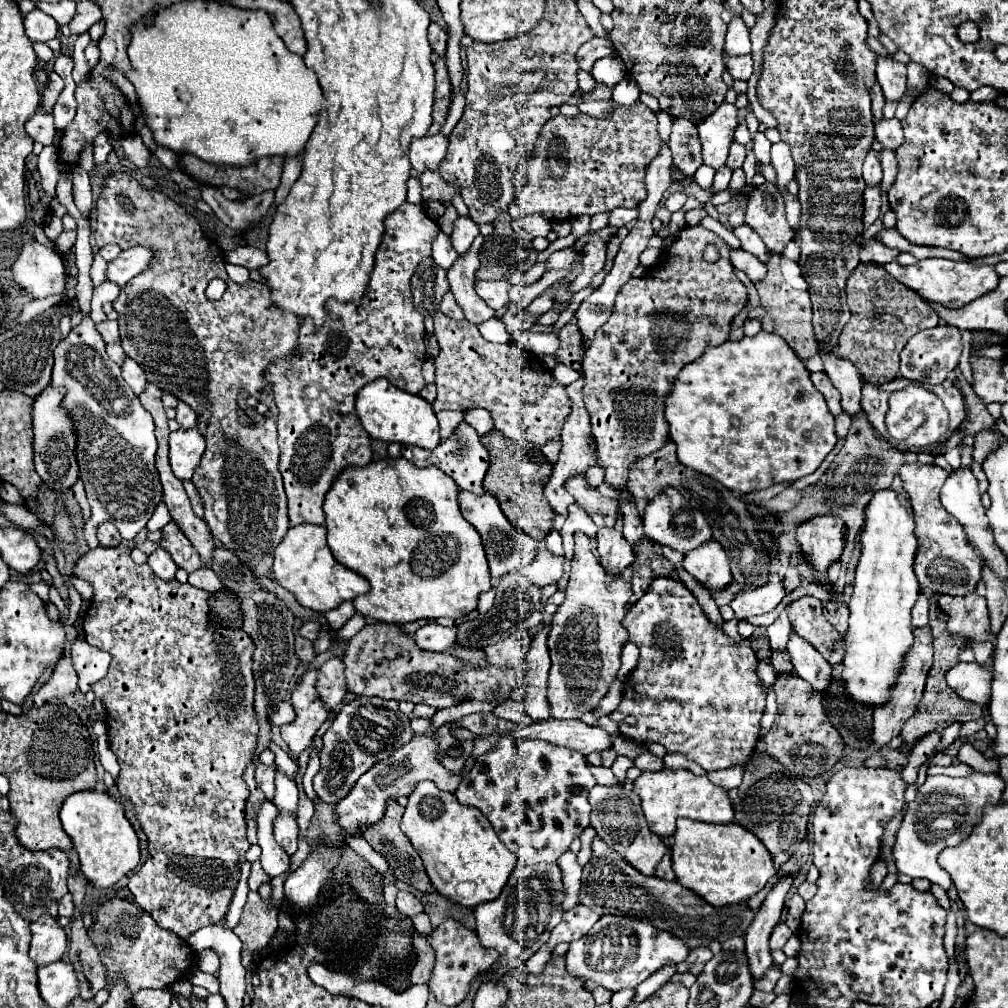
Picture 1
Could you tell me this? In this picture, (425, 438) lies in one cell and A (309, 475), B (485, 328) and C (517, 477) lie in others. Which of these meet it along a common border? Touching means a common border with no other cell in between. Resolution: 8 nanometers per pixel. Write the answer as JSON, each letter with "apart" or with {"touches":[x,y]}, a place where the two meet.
{"A":{"touches":[369,383]},"B":"apart","C":"apart"}

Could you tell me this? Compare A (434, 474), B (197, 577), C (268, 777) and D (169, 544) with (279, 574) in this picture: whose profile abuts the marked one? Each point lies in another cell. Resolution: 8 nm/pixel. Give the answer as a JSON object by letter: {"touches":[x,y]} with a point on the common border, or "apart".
{"A":{"touches":[345,565]},"B":"apart","C":"apart","D":"apart"}

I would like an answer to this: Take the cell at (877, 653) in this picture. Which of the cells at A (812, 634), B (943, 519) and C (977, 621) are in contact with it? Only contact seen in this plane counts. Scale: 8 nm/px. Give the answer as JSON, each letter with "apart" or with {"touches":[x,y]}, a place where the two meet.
{"A":{"touches":[844,652]},"B":{"touches":[916,540]},"C":"apart"}

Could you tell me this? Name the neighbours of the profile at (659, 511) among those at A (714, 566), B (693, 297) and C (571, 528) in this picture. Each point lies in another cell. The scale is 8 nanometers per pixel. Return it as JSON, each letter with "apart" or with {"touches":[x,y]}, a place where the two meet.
{"A":{"touches":[698,546]},"B":{"touches":[642,526]},"C":"apart"}

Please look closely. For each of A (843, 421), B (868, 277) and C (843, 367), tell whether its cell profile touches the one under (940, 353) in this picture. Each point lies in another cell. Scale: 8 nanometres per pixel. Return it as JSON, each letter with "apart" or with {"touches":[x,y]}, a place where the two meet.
{"A":"apart","B":{"touches":[908,341]},"C":"apart"}

